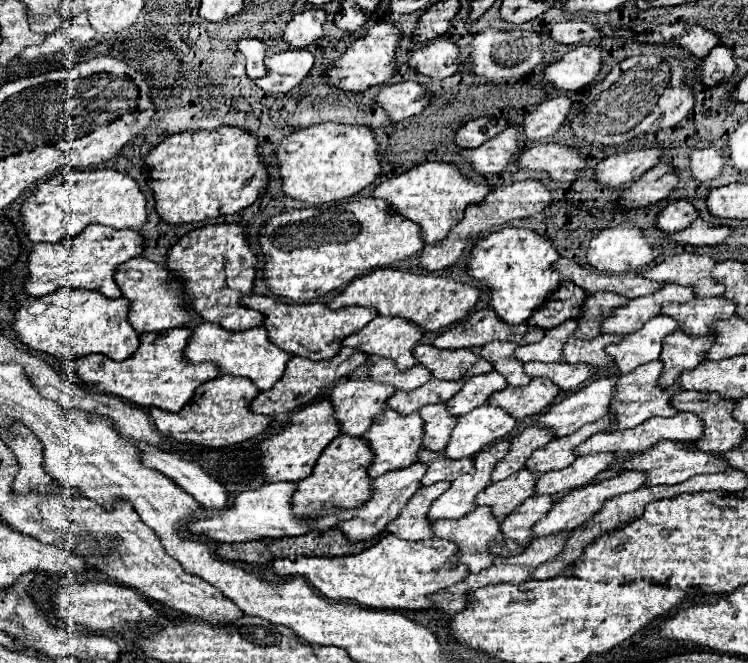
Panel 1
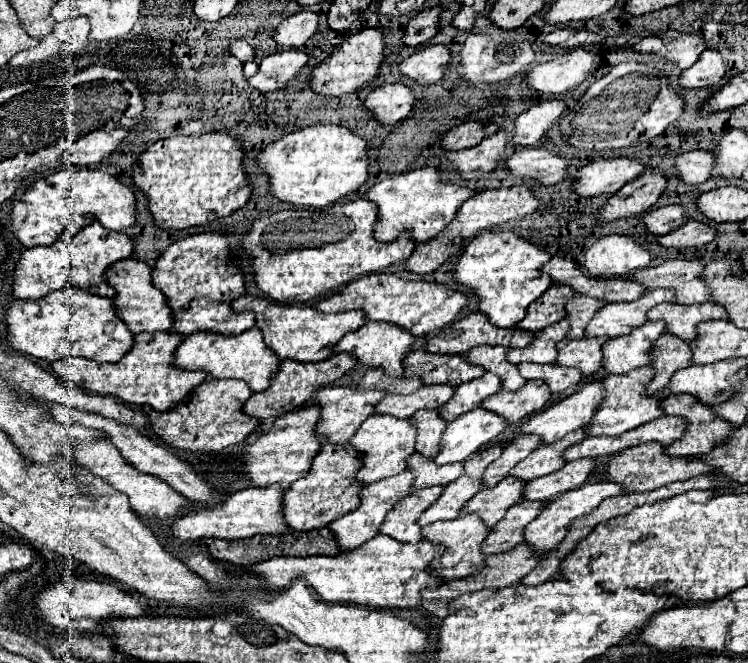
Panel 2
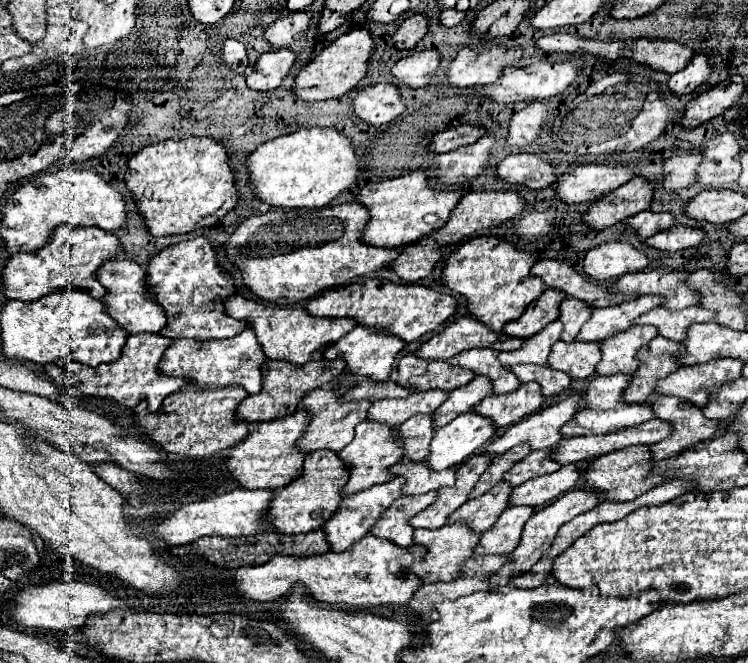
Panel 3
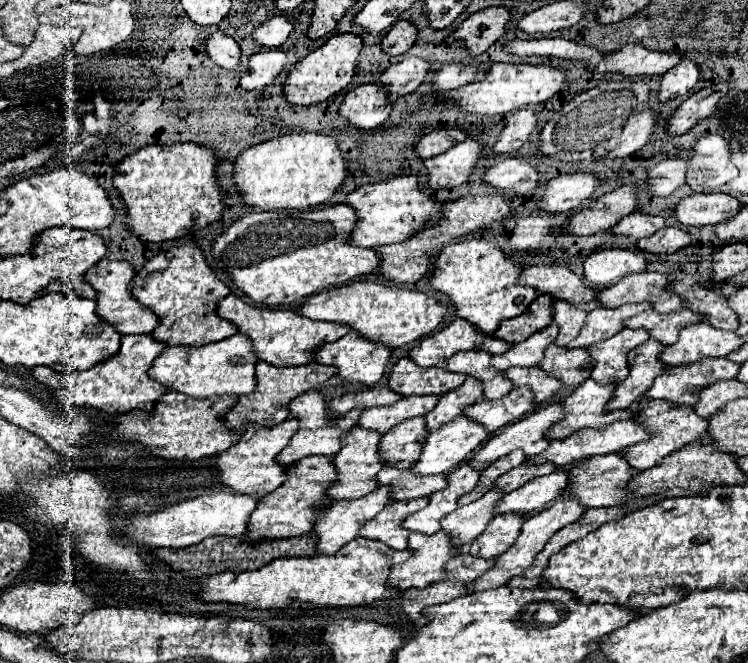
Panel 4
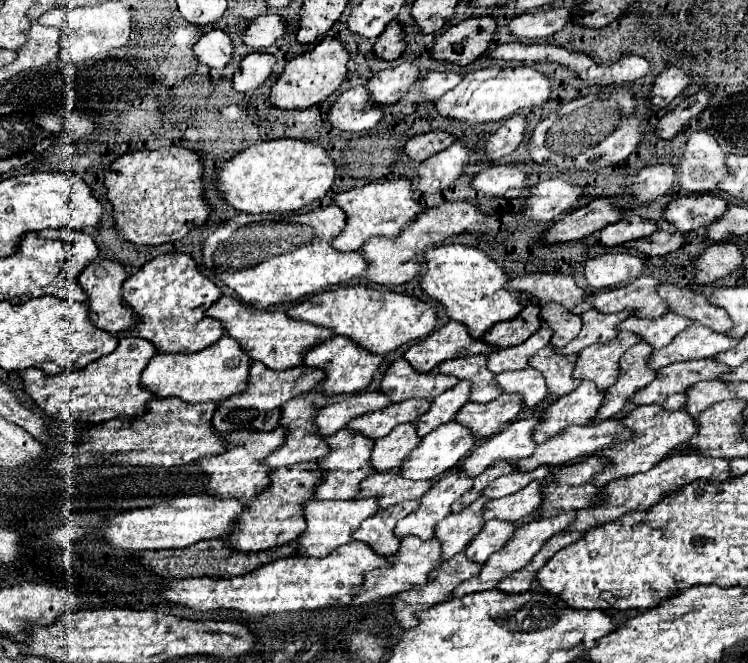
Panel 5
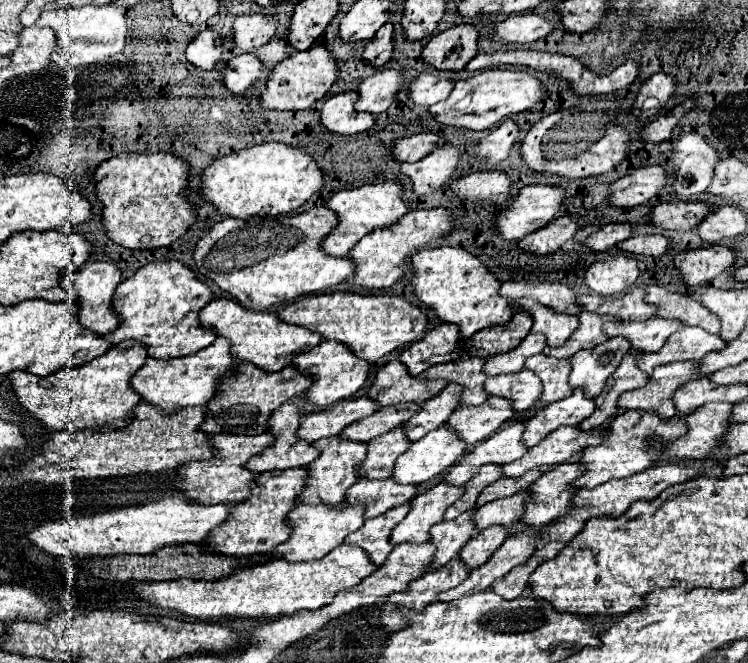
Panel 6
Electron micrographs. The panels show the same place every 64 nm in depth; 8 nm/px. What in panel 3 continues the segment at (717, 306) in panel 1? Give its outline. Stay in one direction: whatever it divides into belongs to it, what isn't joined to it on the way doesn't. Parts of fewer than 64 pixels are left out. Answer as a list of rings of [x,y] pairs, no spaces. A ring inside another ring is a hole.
[[[658,306],[642,314],[640,320],[636,320],[636,324],[652,324],[658,328],[660,336],[682,342],[686,340],[688,328],[694,322],[712,322],[714,318],[716,318],[716,312],[702,308],[702,306],[692,306],[684,310],[668,310],[664,306]]]

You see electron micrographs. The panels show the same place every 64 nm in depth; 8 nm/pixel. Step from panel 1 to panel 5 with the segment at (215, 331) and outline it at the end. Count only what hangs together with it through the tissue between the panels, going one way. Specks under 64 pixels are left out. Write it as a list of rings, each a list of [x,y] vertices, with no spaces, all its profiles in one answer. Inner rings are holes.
[[[222,336],[216,344],[200,352],[176,352],[176,354],[156,354],[146,370],[142,372],[140,384],[152,390],[156,396],[178,396],[186,402],[208,402],[208,400],[226,400],[228,396],[242,394],[248,388],[248,372],[252,358],[240,346],[236,338]]]

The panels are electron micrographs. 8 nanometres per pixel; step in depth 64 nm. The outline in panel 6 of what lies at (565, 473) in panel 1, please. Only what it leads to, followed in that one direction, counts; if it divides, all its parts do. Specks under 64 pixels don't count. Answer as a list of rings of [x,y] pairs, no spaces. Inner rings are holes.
[[[528,488],[510,496],[510,498],[500,498],[500,500],[492,500],[484,506],[480,506],[474,514],[476,526],[478,530],[488,528],[490,524],[502,524],[502,526],[510,526],[512,522],[520,520],[520,516],[526,510],[526,502],[528,502]]]

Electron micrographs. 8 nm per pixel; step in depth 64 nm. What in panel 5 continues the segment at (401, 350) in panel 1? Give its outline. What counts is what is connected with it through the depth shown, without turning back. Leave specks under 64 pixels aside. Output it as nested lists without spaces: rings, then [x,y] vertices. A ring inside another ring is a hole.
[[[334,336],[328,342],[310,350],[306,354],[304,364],[322,368],[326,372],[326,380],[324,380],[326,394],[346,394],[346,392],[360,392],[360,390],[368,388],[374,374],[378,372],[382,360],[384,360],[382,354],[372,354],[366,348],[360,348],[348,336]]]

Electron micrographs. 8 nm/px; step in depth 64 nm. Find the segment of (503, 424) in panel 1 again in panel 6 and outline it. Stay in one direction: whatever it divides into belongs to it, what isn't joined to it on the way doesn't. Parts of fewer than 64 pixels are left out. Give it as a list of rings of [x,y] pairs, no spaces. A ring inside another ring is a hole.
[[[440,426],[432,432],[428,432],[418,442],[414,442],[412,448],[408,448],[408,452],[404,452],[404,456],[400,456],[400,460],[396,460],[394,480],[400,484],[422,484],[426,480],[432,480],[432,478],[448,472],[454,464],[458,464],[462,460],[462,456],[466,454],[466,450],[468,450],[468,444],[458,436],[458,432],[454,428]]]

